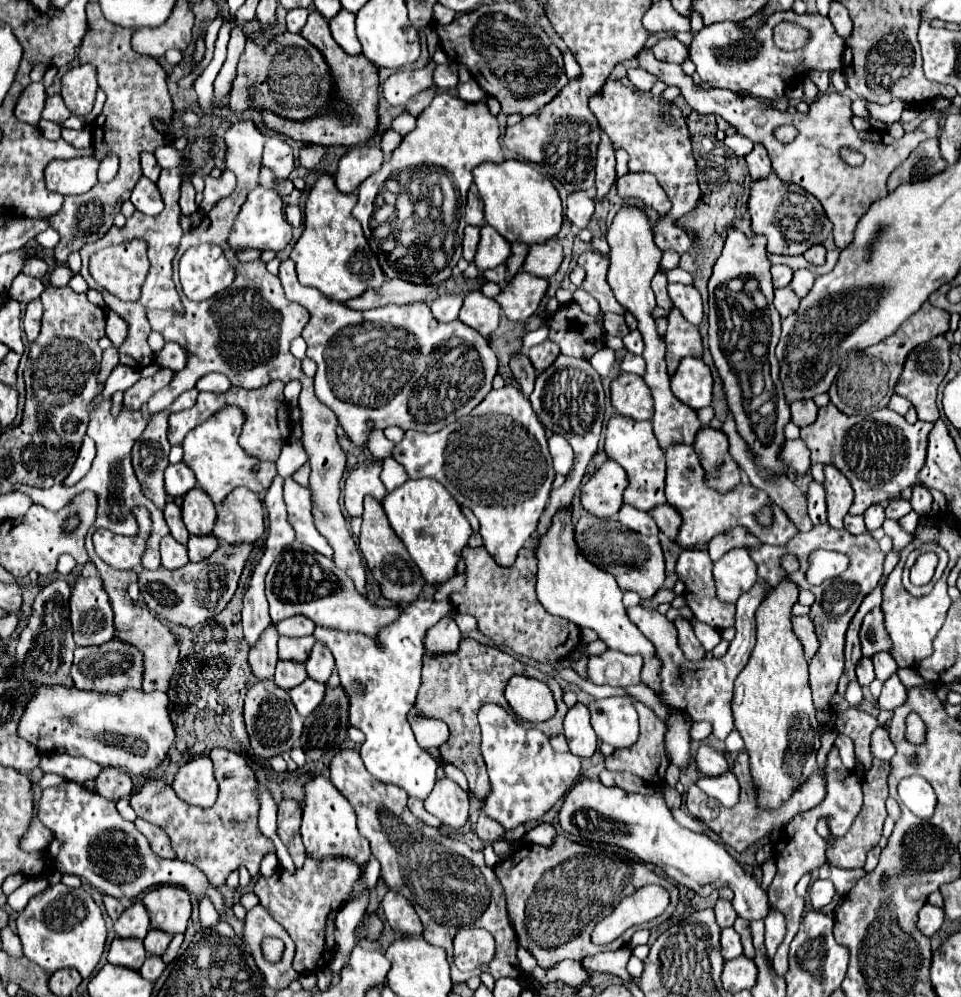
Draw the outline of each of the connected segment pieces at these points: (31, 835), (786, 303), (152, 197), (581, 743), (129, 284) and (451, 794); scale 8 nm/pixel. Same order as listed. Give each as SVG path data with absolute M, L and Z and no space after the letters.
M33 817L31 823L29 823L29 829L19 839L19 843L21 843L21 849L23 851L29 851L31 853L31 851L47 849L49 843L51 843L51 839L53 839L53 833L43 823L39 823L37 817Z
M781 287L781 289L775 289L775 309L779 311L781 317L787 317L791 313L797 311L799 307L799 297L793 293L791 287Z
M141 177L137 185L131 191L131 203L137 211L145 215L157 215L163 209L163 201L159 195L159 189L155 183L151 183L147 177Z
M575 703L565 717L565 737L573 755L591 757L597 749L597 737L589 723L589 709L583 703Z
M131 241L117 247L107 247L91 257L93 279L109 293L123 301L137 301L141 285L149 275L149 259L145 241Z
M439 779L425 799L425 809L435 815L441 825L461 829L467 823L469 797L455 781Z

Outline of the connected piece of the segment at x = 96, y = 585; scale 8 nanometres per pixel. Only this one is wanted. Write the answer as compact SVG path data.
M77 575L75 585L71 589L71 629L73 629L73 639L79 647L89 647L89 645L103 645L105 641L113 639L113 611L109 609L109 599L107 593L103 591L101 579L99 577L83 577Z

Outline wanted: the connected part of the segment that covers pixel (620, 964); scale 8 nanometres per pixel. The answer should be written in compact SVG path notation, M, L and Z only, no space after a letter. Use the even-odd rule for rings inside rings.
M621 947L617 951L603 951L597 955L589 955L581 959L583 969L587 971L597 971L597 973L609 973L617 975L623 981L631 981L631 975L627 973L627 961L631 957L631 951Z

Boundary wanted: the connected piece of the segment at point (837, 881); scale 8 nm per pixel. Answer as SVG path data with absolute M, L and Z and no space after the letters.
M827 863L819 869L819 879L829 879L829 881L833 881L835 891L837 891L839 895L849 893L849 889L851 889L861 877L865 877L865 871L863 871L863 869L851 869L851 871L847 871L847 869L837 869L837 867L833 867L833 865L827 865Z

